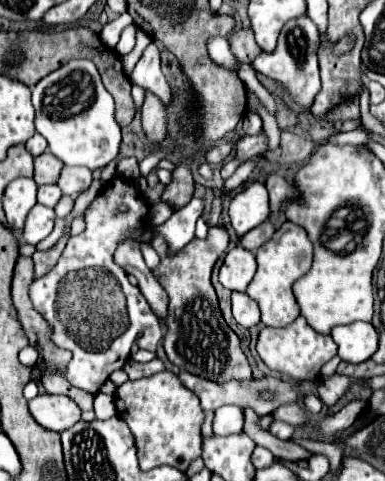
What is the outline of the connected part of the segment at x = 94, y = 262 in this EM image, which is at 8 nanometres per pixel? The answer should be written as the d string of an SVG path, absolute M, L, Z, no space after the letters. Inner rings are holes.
M123 177L111 179L87 207L85 231L71 237L57 265L45 277L33 281L33 287L29 287L33 307L53 329L51 341L73 353L71 361L63 369L63 377L91 395L99 393L113 371L123 369L139 331L143 337L137 343L147 351L155 351L163 337L159 319L149 309L139 287L129 283L127 273L113 259L117 245L129 239L131 229L145 227L147 215L149 205L145 203L145 195L137 189L137 183ZM121 203L129 207L125 215L115 213Z

